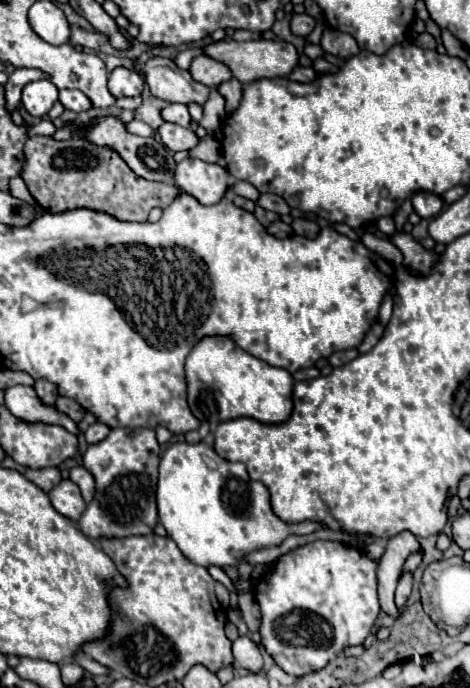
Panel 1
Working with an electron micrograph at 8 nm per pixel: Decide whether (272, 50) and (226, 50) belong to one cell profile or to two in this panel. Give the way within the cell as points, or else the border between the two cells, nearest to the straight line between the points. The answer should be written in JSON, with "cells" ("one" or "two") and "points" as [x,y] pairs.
{"cells":"one","points":[[257,50],[247,57]]}

